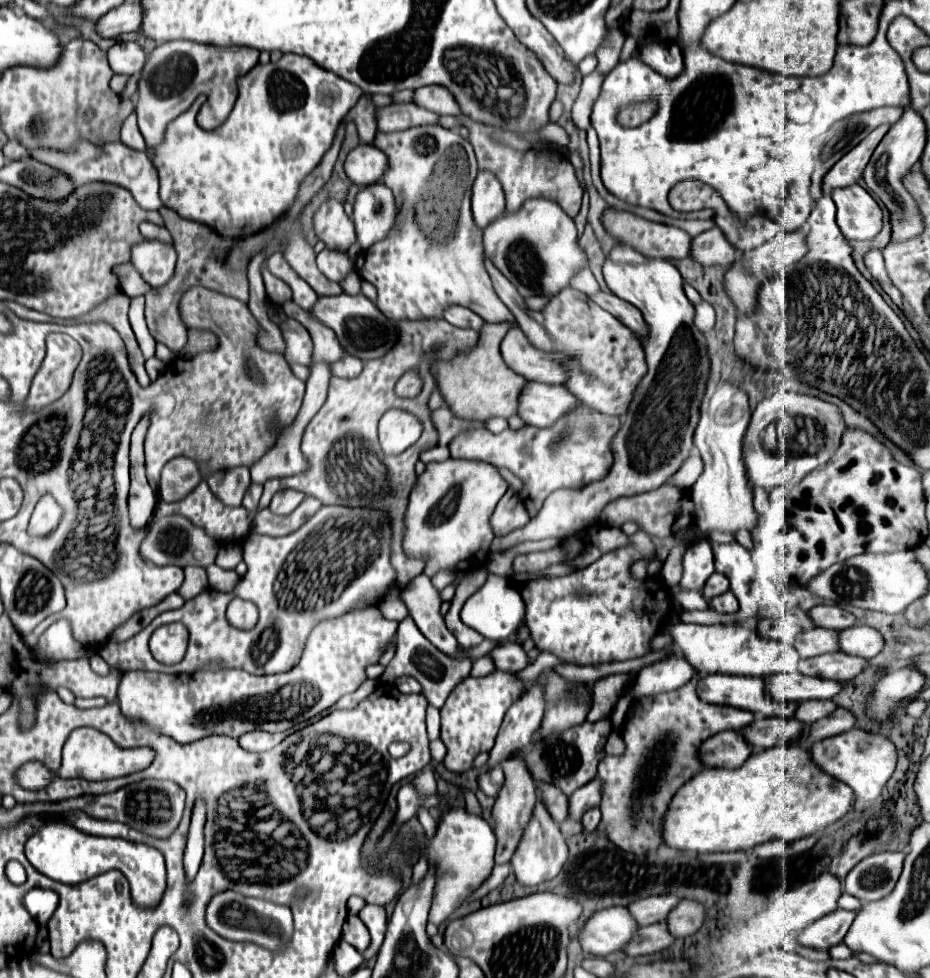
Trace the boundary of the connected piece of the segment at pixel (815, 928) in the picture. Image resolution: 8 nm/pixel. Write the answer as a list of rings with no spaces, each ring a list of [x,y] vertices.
[[[838,908],[836,912],[830,912],[828,916],[816,920],[816,924],[810,924],[808,928],[804,928],[804,932],[800,932],[800,936],[796,936],[796,940],[808,948],[828,950],[844,940],[854,918],[856,918],[856,912]]]

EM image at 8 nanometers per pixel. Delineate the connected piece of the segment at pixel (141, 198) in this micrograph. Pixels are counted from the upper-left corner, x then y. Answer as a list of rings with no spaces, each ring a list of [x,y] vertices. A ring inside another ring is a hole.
[[[86,140],[76,144],[76,150],[72,152],[58,152],[58,150],[48,150],[48,148],[38,148],[30,152],[30,158],[40,160],[42,164],[48,164],[50,168],[56,168],[62,174],[68,174],[72,178],[72,184],[88,184],[88,182],[110,182],[110,184],[120,184],[128,188],[134,196],[134,200],[144,208],[144,210],[160,210],[162,200],[158,196],[158,174],[152,162],[148,160],[146,152],[138,152],[134,148],[128,148],[122,142],[112,142],[104,146],[94,146],[88,144]]]

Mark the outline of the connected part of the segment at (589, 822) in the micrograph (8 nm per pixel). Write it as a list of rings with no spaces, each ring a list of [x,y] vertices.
[[[592,808],[582,816],[582,832],[594,832],[600,822],[600,810]]]

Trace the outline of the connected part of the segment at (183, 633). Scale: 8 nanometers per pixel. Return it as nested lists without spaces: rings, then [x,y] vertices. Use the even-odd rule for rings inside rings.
[[[164,624],[164,626],[156,628],[150,638],[150,646],[154,650],[152,654],[158,662],[174,664],[174,662],[182,660],[188,639],[188,630],[182,624]],[[178,648],[180,648],[180,652],[172,652]]]

